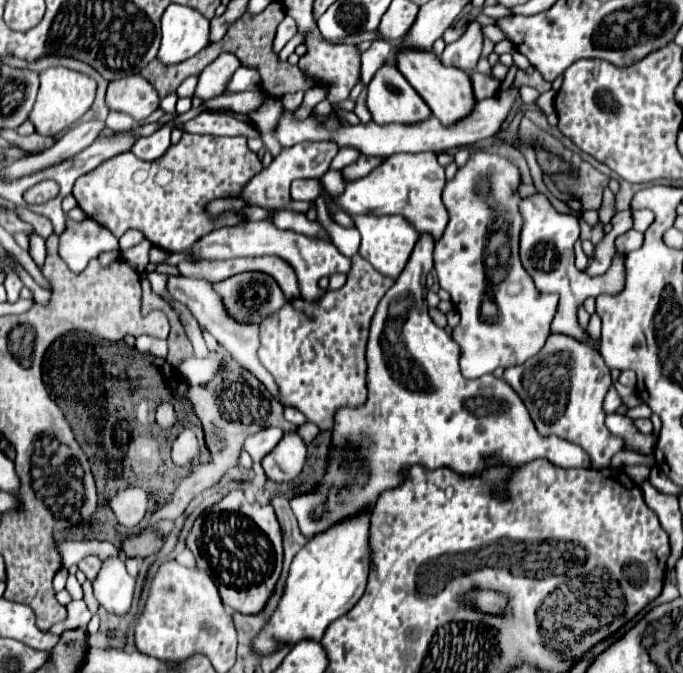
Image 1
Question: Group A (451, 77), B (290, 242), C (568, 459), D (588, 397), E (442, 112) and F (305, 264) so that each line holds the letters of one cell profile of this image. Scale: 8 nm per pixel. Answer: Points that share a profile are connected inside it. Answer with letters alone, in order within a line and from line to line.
A E
B F
C
D

